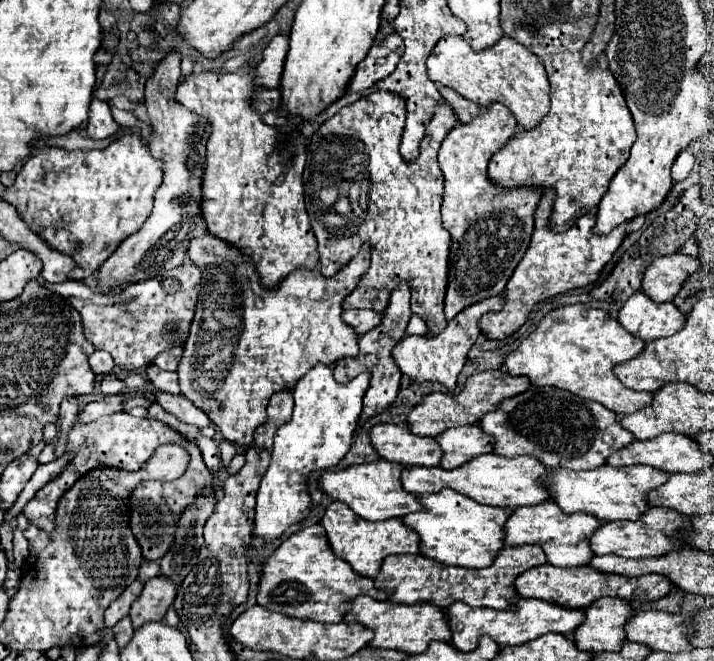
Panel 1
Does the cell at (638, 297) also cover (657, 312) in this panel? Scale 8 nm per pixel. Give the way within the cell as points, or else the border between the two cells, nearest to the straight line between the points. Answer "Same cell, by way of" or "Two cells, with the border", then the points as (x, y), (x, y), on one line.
Same cell, by way of (649, 304)

